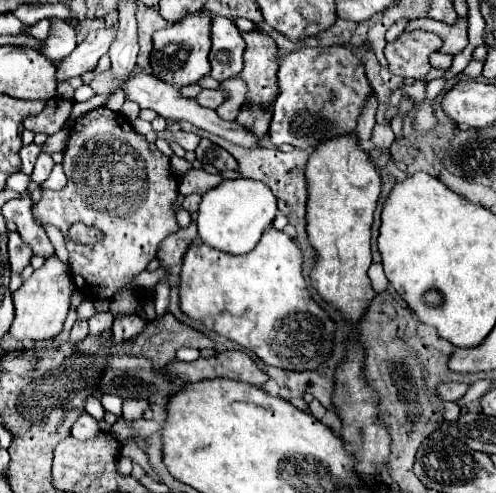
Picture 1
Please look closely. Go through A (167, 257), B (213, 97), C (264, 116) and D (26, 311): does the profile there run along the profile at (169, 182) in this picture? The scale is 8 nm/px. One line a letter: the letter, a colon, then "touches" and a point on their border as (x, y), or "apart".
A: touches (163, 240)
B: apart
C: apart
D: touches (71, 277)

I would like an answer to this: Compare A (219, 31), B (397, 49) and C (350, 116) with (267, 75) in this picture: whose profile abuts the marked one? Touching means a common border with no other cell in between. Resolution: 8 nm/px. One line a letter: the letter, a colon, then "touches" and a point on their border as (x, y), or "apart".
A: touches (243, 53)
B: apart
C: touches (277, 82)

